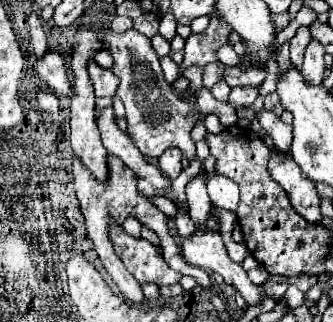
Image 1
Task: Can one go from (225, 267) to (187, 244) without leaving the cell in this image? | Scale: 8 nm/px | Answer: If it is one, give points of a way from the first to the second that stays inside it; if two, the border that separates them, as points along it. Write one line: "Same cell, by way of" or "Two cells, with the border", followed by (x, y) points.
Same cell, by way of (207, 255)

